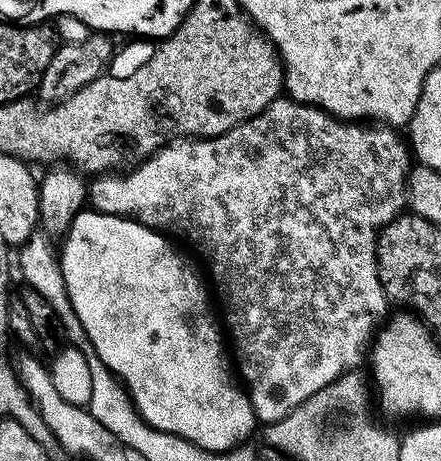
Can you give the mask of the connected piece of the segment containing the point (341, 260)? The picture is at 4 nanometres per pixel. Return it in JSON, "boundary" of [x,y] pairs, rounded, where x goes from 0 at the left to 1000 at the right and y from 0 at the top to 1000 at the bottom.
{"boundary":[[[639,206],[617,219],[587,249],[533,273],[506,293],[385,306],[345,341],[331,341],[311,354],[320,358],[306,360],[295,375],[256,371],[245,380],[213,382],[197,410],[197,436],[224,462],[263,462],[268,471],[290,471],[358,501],[395,497],[401,505],[420,503],[422,518],[456,547],[458,562],[469,566],[474,592],[506,666],[512,696],[508,703],[524,742],[528,779],[544,824],[565,855],[576,902],[619,905],[630,898],[628,889],[633,896],[655,898],[683,872],[751,833],[780,807],[812,803],[825,790],[830,757],[875,685],[882,651],[873,642],[866,616],[859,614],[855,505],[868,488],[896,475],[902,462],[921,451],[921,384],[932,369],[930,317],[914,304],[912,291],[907,297],[900,289],[907,286],[898,278],[862,267],[776,262],[746,245],[735,245],[717,228],[689,228],[685,219]]]}

